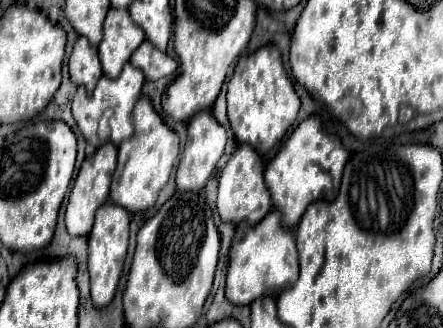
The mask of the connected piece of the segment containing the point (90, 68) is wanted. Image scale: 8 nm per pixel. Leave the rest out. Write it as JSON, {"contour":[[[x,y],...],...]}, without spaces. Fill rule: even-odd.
{"contour":[[[78,37],[78,41],[74,43],[74,51],[70,55],[68,67],[70,67],[72,83],[84,85],[88,91],[92,91],[96,87],[96,83],[102,75],[98,51],[84,37]]]}

